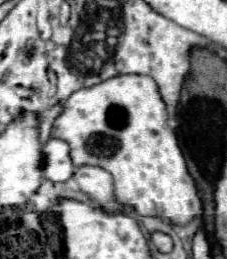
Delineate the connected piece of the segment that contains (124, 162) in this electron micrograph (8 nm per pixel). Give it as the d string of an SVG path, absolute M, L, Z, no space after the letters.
M125 74L109 78L93 88L83 88L73 92L63 102L63 112L55 118L51 128L51 138L65 140L71 146L71 160L75 166L99 166L113 174L115 180L115 198L121 204L135 208L139 216L159 216L175 220L173 224L187 224L191 218L201 216L201 200L193 178L189 176L183 152L177 144L173 130L165 126L167 112L165 104L157 92L157 84L149 76Z

